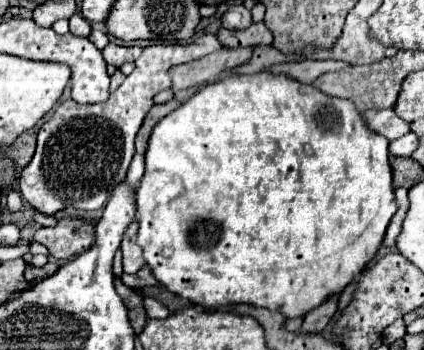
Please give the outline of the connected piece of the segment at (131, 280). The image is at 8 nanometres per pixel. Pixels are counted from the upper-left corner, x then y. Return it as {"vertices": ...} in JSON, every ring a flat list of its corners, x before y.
{"vertices":[[145,265,145,267,141,267,135,275,121,275,121,281,127,285,127,287,131,287,131,289,137,289,137,287,143,287,143,285,157,285,159,281,153,277,153,273,151,273,151,269]]}

